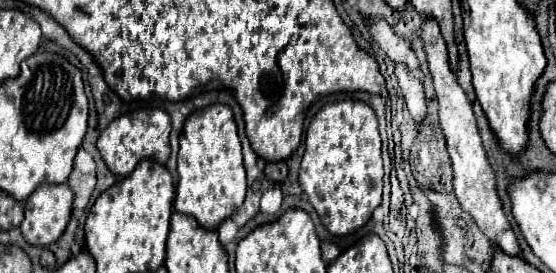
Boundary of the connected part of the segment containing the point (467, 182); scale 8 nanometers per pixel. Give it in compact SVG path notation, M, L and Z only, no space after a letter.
M432 19L424 21L424 25L422 25L422 41L424 41L424 47L426 47L426 55L428 55L428 67L430 67L430 73L432 73L432 79L434 79L436 97L438 97L438 103L440 103L440 127L444 131L446 147L448 147L452 167L454 167L454 193L456 193L462 209L474 219L474 223L488 237L492 247L504 251L506 255L520 257L522 251L520 251L516 235L510 227L510 221L504 215L502 201L500 201L498 191L496 191L496 177L494 177L494 171L488 163L486 151L482 147L482 139L478 135L472 105L470 105L468 97L464 95L462 87L458 85L458 81L452 73L446 43L440 35L438 23L434 23Z

